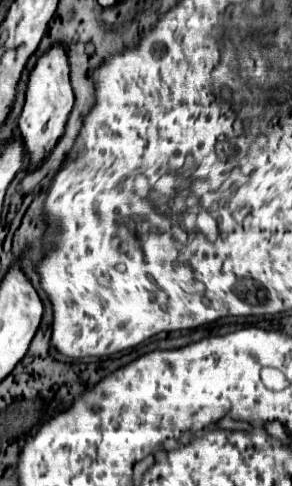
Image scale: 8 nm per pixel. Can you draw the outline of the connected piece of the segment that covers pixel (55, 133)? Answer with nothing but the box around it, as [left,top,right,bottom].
[20,45,74,171]

